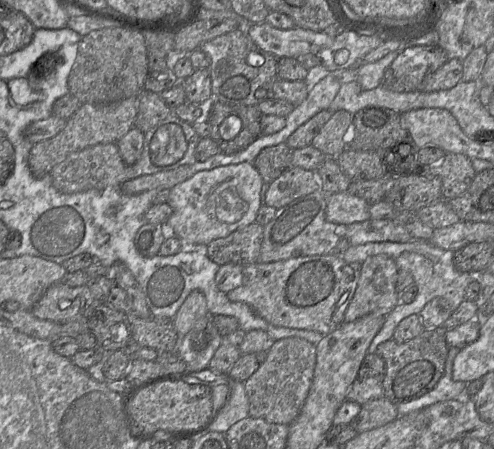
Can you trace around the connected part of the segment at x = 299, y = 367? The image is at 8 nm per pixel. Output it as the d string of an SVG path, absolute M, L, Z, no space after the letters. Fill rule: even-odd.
M299 337L276 340L262 365L244 382L249 416L276 424L291 424L308 396L316 365L316 347Z

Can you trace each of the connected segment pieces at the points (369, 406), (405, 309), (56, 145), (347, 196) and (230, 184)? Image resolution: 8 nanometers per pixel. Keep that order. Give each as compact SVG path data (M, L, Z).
M382 396L361 405L360 412L350 425L357 433L361 433L381 427L398 417L396 405Z
M412 239L398 242L368 242L361 245L351 245L344 253L343 259L347 263L358 262L362 264L369 256L384 254L392 258L399 270L411 273L414 284L417 286L417 295L409 304L398 303L386 316L383 326L375 335L368 347L368 353L376 353L379 344L391 340L399 322L412 315L419 315L424 306L433 298L444 298L450 305L451 313L465 300L465 290L475 275L458 271L453 264L454 251L445 250L433 245L429 240Z
M138 96L109 104L82 104L67 120L62 131L50 139L34 144L35 147L31 148L28 166L32 175L36 178L47 175L56 163L63 161L70 153L97 144L117 143L134 127L138 104Z
M348 191L328 194L325 210L326 220L344 227L370 219L370 204Z
M242 162L203 170L170 189L167 203L172 208L172 215L165 223L166 230L178 237L186 247L204 248L213 240L224 238L240 227L256 221L261 201L263 179L253 162Z

